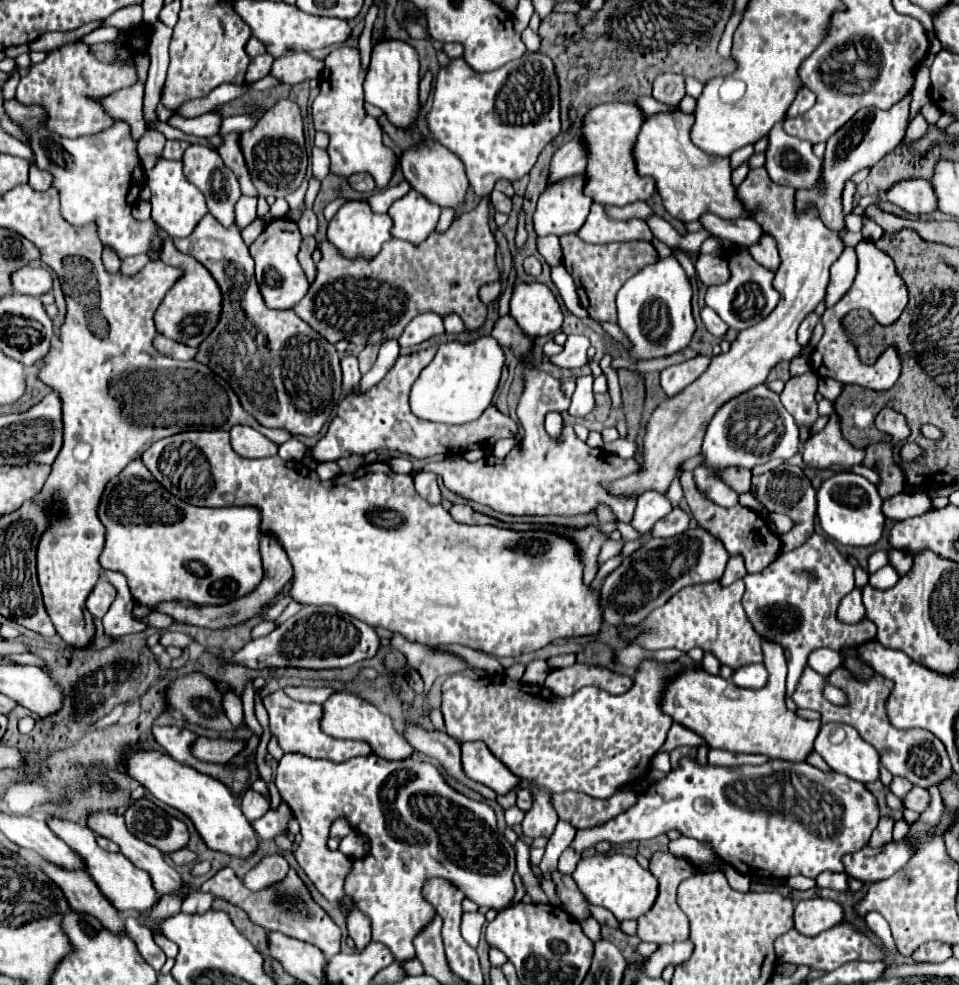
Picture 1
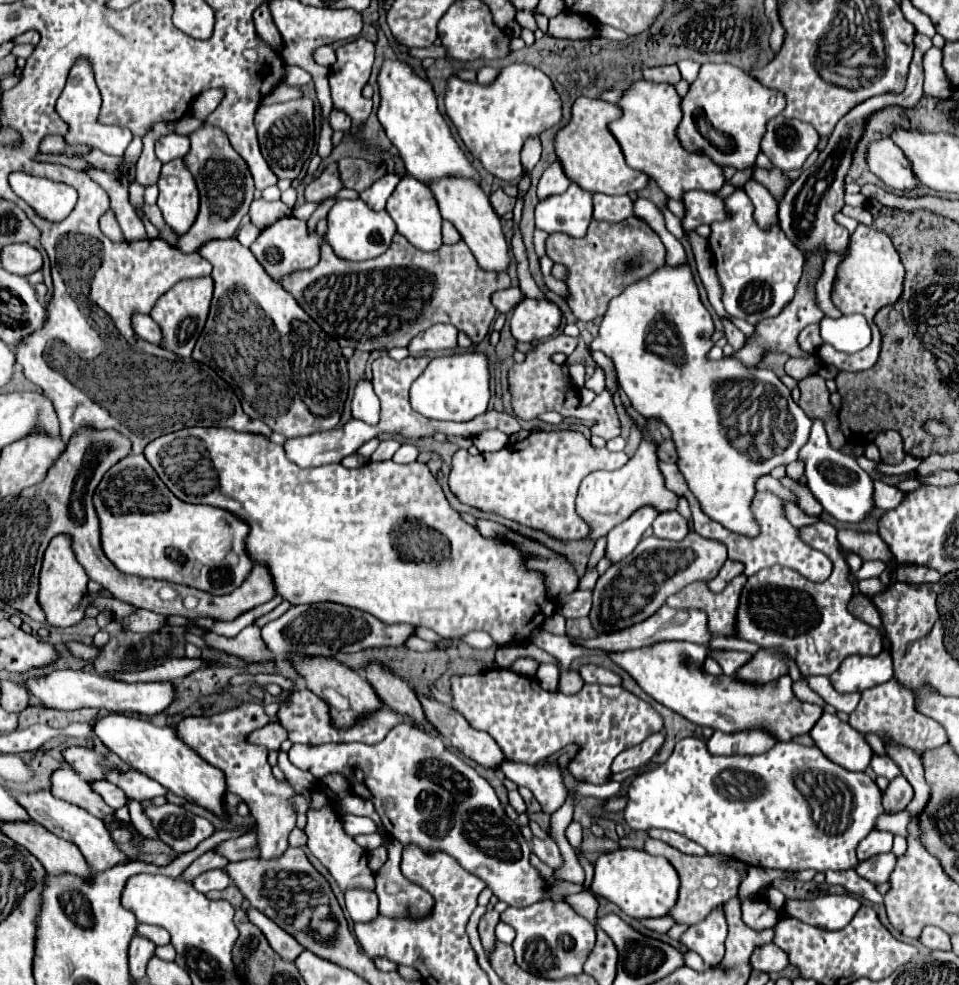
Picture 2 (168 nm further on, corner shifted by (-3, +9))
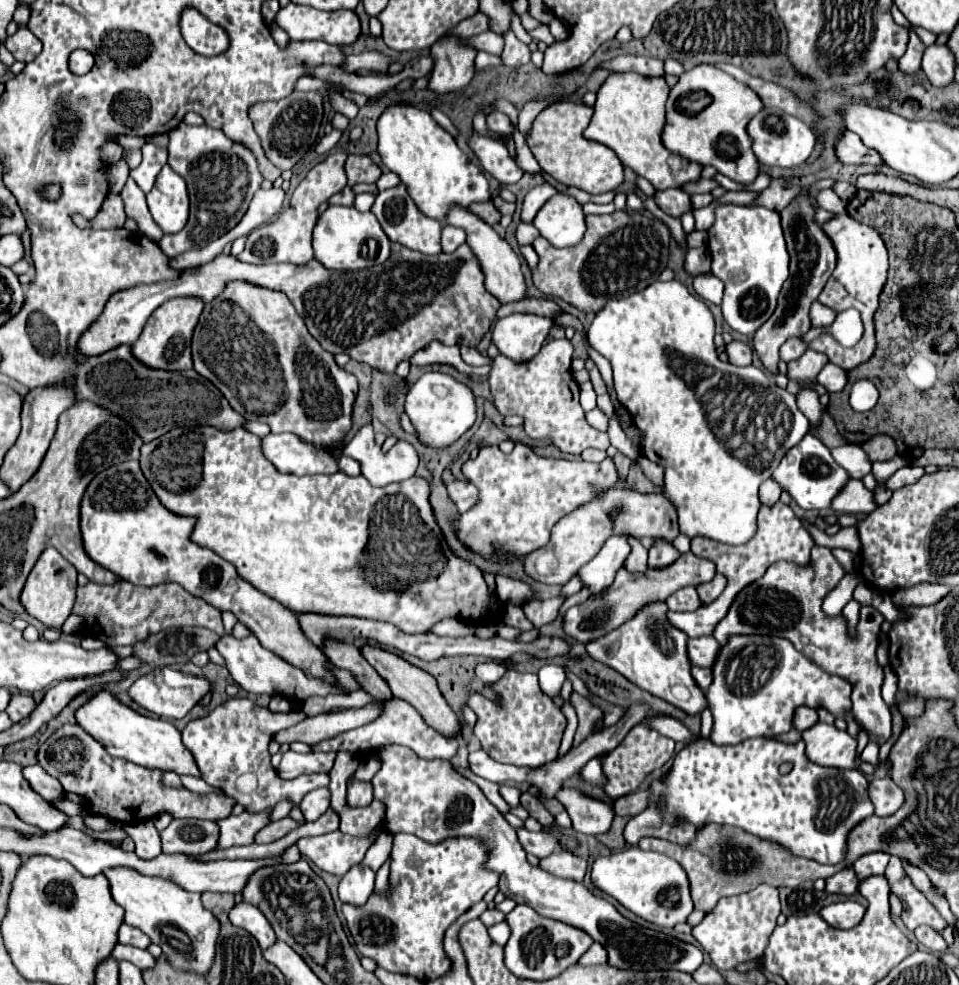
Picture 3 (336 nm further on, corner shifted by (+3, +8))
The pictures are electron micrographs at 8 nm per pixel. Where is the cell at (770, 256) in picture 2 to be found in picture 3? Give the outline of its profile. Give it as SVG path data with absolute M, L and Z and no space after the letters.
M721 205L715 209L715 223L709 229L707 247L713 257L711 271L715 277L719 277L725 283L725 293L723 293L723 303L721 303L725 323L737 333L753 335L773 315L777 307L779 287L783 287L783 281L787 279L787 271L789 271L789 253L785 249L779 213L763 209L763 207Z

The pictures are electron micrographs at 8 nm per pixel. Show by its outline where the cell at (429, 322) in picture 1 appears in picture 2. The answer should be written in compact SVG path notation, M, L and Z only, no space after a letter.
M433 324L417 338L413 338L407 348L411 356L419 356L419 352L423 350L445 350L455 346L457 346L457 328L449 324Z

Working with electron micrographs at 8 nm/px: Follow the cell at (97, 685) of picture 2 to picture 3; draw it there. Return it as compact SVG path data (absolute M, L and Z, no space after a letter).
M169 667L163 669L153 669L147 675L139 677L131 689L127 691L141 707L145 707L147 711L159 715L159 717L167 717L167 719L183 719L207 693L211 693L211 681L205 677L195 677L191 673L181 673L181 671L173 671Z

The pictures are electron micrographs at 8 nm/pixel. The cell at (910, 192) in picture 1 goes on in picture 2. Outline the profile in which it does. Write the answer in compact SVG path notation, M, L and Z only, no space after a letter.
M877 140L869 148L869 170L895 190L913 190L919 182L911 170L911 162L893 140Z

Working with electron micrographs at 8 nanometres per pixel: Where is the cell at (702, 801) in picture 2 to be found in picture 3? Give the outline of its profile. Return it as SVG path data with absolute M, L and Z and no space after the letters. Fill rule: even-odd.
M709 739L697 741L683 747L667 773L665 781L653 781L651 805L659 803L665 795L665 819L675 821L677 817L689 819L695 827L705 823L721 823L741 827L757 837L777 841L787 847L793 855L815 859L825 865L837 865L843 861L847 849L847 833L865 817L873 813L871 801L867 797L867 779L859 769L831 769L811 763L805 757L805 743L783 743L775 739L745 739L737 745L715 745ZM793 763L791 773L781 775L779 765Z

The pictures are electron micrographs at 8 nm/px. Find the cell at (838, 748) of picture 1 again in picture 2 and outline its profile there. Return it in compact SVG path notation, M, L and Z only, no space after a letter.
M823 714L811 730L811 738L825 756L851 772L865 772L873 758L873 750L865 736L839 720L835 714Z

